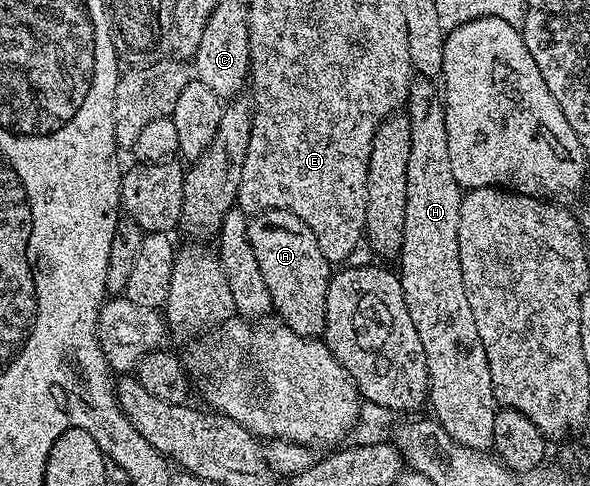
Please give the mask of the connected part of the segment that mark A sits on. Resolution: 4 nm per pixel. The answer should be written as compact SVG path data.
M262 210L249 218L249 239L251 248L255 248L255 260L259 260L259 272L263 272L263 280L267 284L267 292L271 292L273 310L276 317L284 325L304 338L316 338L325 333L325 309L327 308L327 288L331 277L331 263L323 256L319 248L319 240L315 240L315 232L286 210Z

